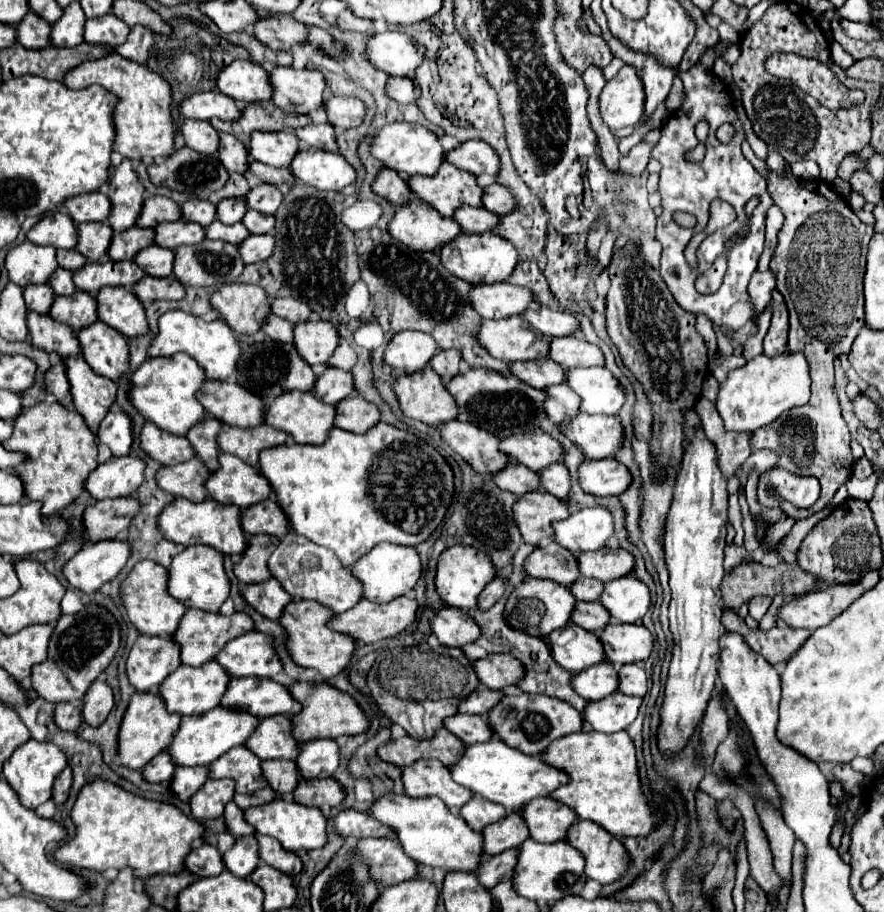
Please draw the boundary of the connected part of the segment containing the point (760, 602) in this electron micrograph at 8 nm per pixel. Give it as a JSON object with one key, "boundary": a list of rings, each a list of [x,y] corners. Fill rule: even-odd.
{"boundary":[[[761,595],[753,597],[751,605],[749,605],[749,615],[759,621],[767,613],[767,609],[769,609],[771,603],[773,603],[773,597],[761,597]]]}

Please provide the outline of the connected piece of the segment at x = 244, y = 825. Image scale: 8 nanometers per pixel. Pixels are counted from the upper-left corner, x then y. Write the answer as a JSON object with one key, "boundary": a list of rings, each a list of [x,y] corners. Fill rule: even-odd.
{"boundary":[[[233,801],[227,803],[223,819],[225,819],[225,825],[227,825],[229,833],[235,835],[235,837],[243,837],[243,835],[253,835],[255,833],[255,829],[243,819],[243,811]]]}

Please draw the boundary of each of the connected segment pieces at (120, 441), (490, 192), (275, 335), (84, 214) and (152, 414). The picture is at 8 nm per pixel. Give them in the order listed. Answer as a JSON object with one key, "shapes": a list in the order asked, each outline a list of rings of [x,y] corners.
{"shapes":[[[[117,405],[111,407],[109,415],[105,415],[105,419],[99,425],[97,437],[99,437],[99,443],[103,443],[111,449],[113,457],[129,455],[129,449],[133,443],[131,419]]],[[[493,183],[483,189],[483,207],[497,215],[507,215],[507,211],[511,211],[511,207],[515,207],[515,199],[507,191],[507,187]]],[[[267,315],[261,329],[265,335],[269,335],[271,339],[275,339],[279,343],[291,343],[291,327],[293,327],[293,323],[287,323],[285,319],[279,319],[275,315]]],[[[93,191],[93,193],[83,193],[77,197],[71,197],[65,201],[65,207],[69,211],[69,217],[75,223],[85,223],[85,221],[105,221],[111,213],[111,201],[105,193]]],[[[175,353],[171,357],[155,357],[147,359],[131,373],[131,391],[129,403],[143,415],[145,421],[155,423],[159,429],[169,431],[173,435],[185,435],[191,425],[199,423],[205,417],[201,403],[197,403],[195,393],[203,385],[203,371],[189,355]]]]}

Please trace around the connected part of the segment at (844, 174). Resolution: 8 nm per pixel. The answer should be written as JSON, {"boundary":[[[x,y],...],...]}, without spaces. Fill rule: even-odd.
{"boundary":[[[849,155],[847,159],[843,159],[843,163],[839,165],[839,171],[837,171],[837,177],[843,179],[843,181],[851,181],[851,175],[861,169],[865,165],[865,161],[859,161],[855,155]]]}

